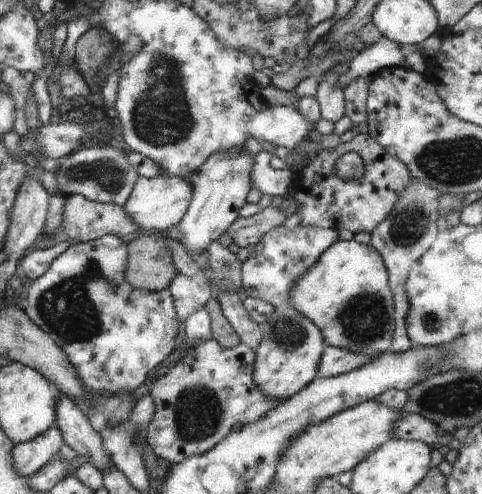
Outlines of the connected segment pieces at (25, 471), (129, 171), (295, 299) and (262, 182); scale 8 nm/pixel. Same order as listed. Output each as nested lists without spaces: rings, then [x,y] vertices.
[[[56,426],[36,439],[17,444],[11,452],[16,472],[19,472],[19,475],[24,478],[31,477],[64,448],[65,442],[62,433]]]
[[[96,144],[91,148],[83,148],[58,159],[58,166],[54,171],[57,182],[56,195],[69,197],[79,194],[92,202],[116,204],[123,207],[130,196],[138,173],[128,160],[128,154],[109,144]]]
[[[354,239],[334,243],[318,260],[318,263],[304,273],[292,287],[289,303],[303,313],[323,333],[327,346],[345,348],[356,354],[374,358],[390,352],[394,335],[394,293],[390,286],[390,273],[380,253],[370,244],[361,244]]]
[[[269,145],[260,151],[255,158],[252,175],[256,190],[262,194],[286,196],[290,193],[290,184],[294,181],[291,168],[274,169],[270,165],[273,149]]]

